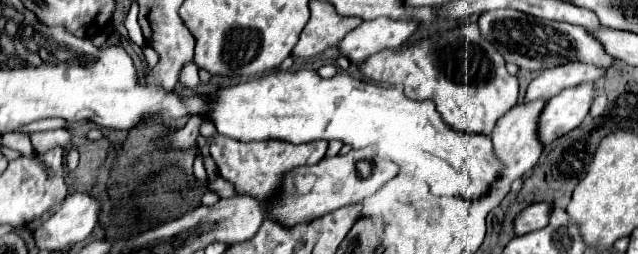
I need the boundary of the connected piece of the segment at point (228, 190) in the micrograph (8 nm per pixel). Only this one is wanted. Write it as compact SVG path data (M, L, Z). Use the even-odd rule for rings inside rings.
M219 177L217 181L209 181L209 189L215 189L219 193L219 197L233 197L233 195L237 195L233 183L229 183L223 177Z

